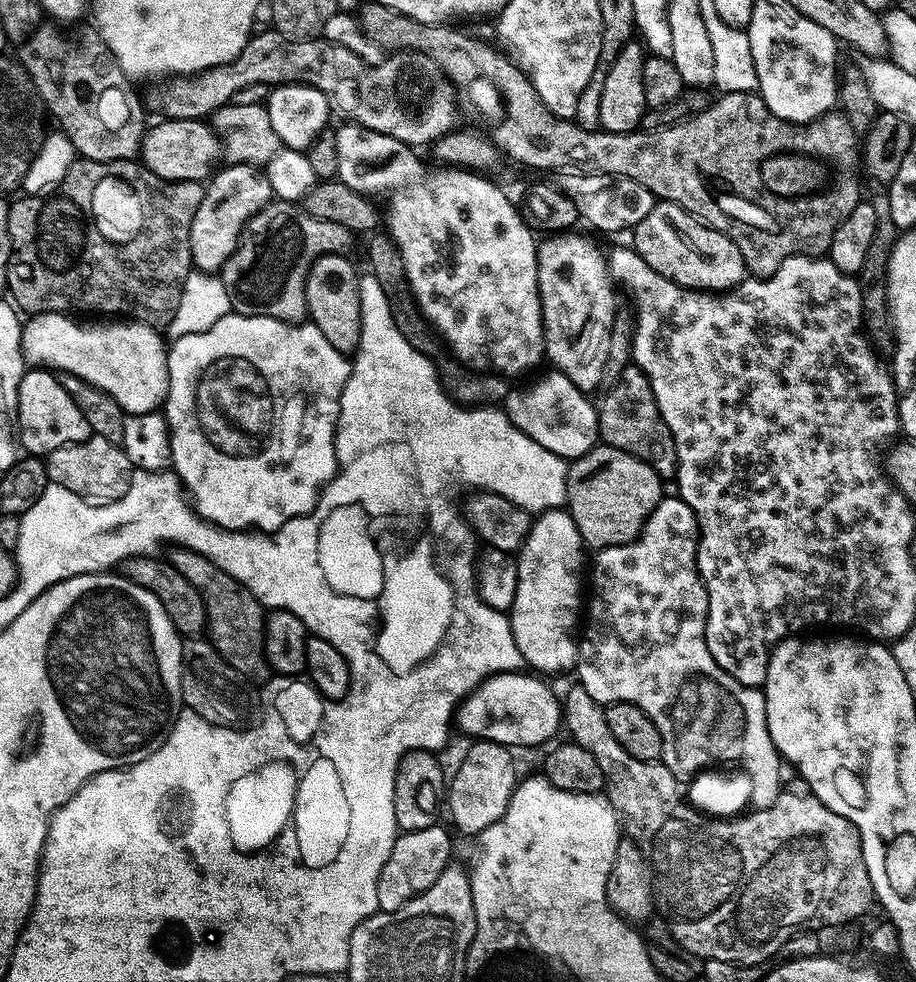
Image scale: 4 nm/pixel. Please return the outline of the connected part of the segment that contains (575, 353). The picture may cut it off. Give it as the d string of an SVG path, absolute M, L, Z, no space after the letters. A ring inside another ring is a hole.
M556 234L542 240L536 249L538 262L538 286L540 287L540 313L544 319L544 355L555 367L565 375L585 394L600 384L600 379L606 376L607 354L610 350L612 325L617 319L616 296L613 279L608 271L605 255L599 252L597 246L582 236L576 234Z

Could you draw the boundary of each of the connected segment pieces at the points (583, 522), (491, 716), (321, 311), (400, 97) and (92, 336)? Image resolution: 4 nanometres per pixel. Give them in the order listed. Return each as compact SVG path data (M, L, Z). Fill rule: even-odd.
M601 443L568 464L566 510L572 515L574 526L589 549L629 544L640 535L648 515L658 506L662 498L660 484L662 477L646 466L646 462ZM586 470L600 470L600 474L586 476Z
M523 671L499 672L490 676L458 706L454 724L476 740L493 740L513 750L547 745L552 735L562 728L562 704L536 674L523 676Z
M322 254L308 269L304 283L304 303L311 323L316 325L334 350L355 353L360 345L360 276L344 254Z
M267 30L257 31L252 39L246 42L242 54L236 60L222 67L209 69L207 72L193 75L181 81L168 100L167 115L174 120L204 120L213 112L224 107L231 98L243 87L262 83L269 86L278 84L309 84L314 90L322 90L328 99L328 111L333 117L341 116L344 122L361 124L363 128L374 130L378 134L386 134L390 138L398 138L398 142L409 146L416 144L431 145L457 127L456 122L456 92L457 85L430 58L421 52L394 52L385 55L382 62L368 64L354 50L346 50L346 46L338 46L323 38L310 40L291 40L280 32Z
M58 312L37 313L25 319L21 330L25 361L82 378L112 396L125 413L142 415L157 411L168 392L165 337L149 324L139 322L100 322L104 324L88 324L83 328L72 320L75 319L71 315Z

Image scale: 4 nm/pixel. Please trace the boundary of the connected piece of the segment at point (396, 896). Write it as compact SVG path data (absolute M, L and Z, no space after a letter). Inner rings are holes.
M435 824L427 827L426 830L403 832L397 835L394 848L378 876L379 911L393 912L400 909L406 902L425 892L449 867L452 840L441 826Z

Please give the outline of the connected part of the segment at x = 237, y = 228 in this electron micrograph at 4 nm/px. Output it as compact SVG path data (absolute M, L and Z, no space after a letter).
M228 164L221 167L207 181L202 202L198 202L198 214L190 225L190 250L193 265L201 272L215 273L222 268L240 239L244 224L254 214L272 203L274 193L270 178L263 167L254 164Z

